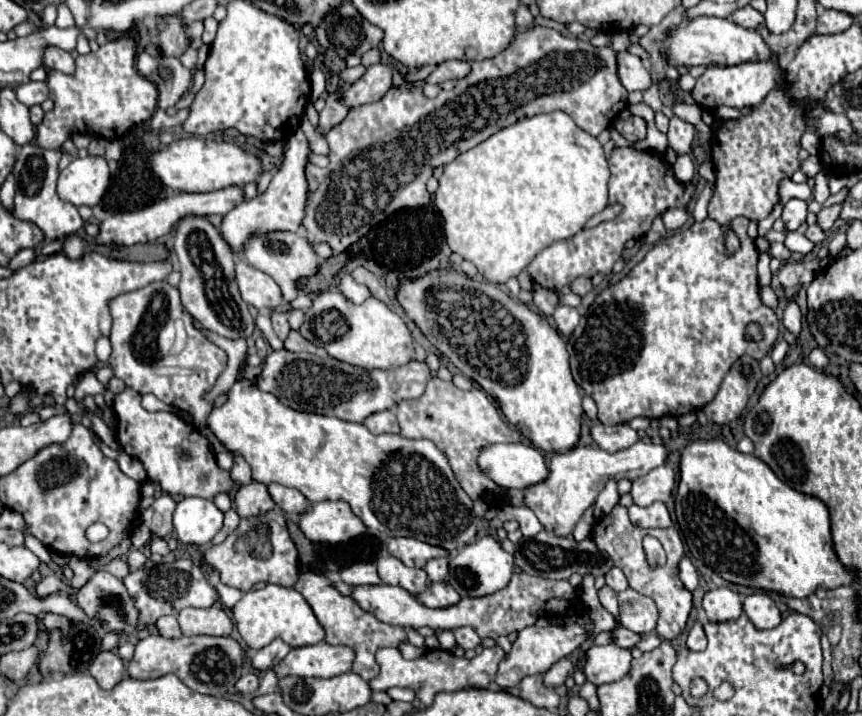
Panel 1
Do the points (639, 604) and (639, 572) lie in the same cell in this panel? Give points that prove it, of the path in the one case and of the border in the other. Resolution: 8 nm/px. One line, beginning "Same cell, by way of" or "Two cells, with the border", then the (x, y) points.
Two cells, with the border (629, 588), (638, 591), (642, 595), (651, 597), (656, 602), (659, 619), (655, 632)

